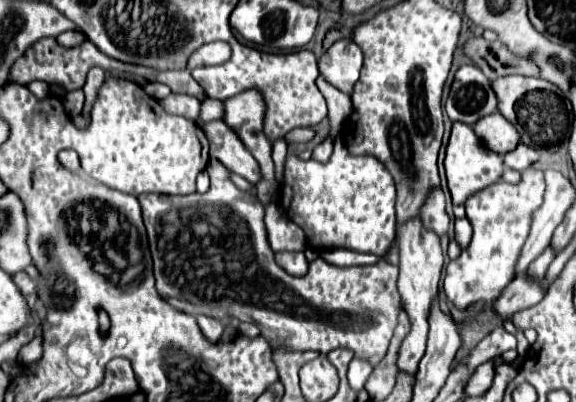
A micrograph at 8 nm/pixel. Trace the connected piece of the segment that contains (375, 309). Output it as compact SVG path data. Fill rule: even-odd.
M211 158L209 160L209 176L211 176L211 188L205 194L191 194L191 196L167 196L167 194L141 194L139 204L143 210L143 220L147 226L147 236L149 236L149 250L151 250L151 258L153 258L153 276L155 276L155 286L161 298L165 298L173 308L177 308L179 312L187 312L191 316L209 316L215 320L229 320L229 318L237 318L241 322L255 322L255 326L259 326L261 336L269 342L271 350L285 350L285 352L305 352L305 350L333 350L333 348L349 348L355 352L355 358L359 360L367 360L371 366L377 366L379 360L385 356L389 340L393 336L395 324L397 324L397 314L401 308L401 300L399 300L399 292L395 286L395 274L397 268L391 266L389 262L385 262L383 258L377 264L371 266L357 266L357 268L339 268L333 264L327 264L323 258L317 258L309 264L309 272L305 276L291 276L287 274L277 262L275 262L275 254L271 250L271 246L267 244L267 232L263 228L263 214L265 208L259 204L259 200L255 198L255 194L251 192L243 192L239 190L233 182L231 182L231 172L217 160Z

